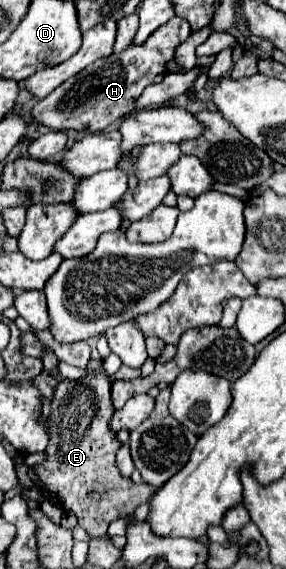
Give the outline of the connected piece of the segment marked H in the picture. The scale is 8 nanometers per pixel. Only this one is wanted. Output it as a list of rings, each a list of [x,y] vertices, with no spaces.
[[[172,18],[164,26],[160,26],[144,44],[128,46],[126,50],[112,54],[108,58],[100,58],[64,84],[60,84],[54,92],[50,92],[44,100],[30,108],[28,120],[48,126],[50,130],[78,130],[78,132],[102,132],[118,118],[130,114],[136,106],[142,90],[154,82],[164,78],[166,64],[174,58],[176,46],[182,44],[192,34],[190,24],[186,20]]]

